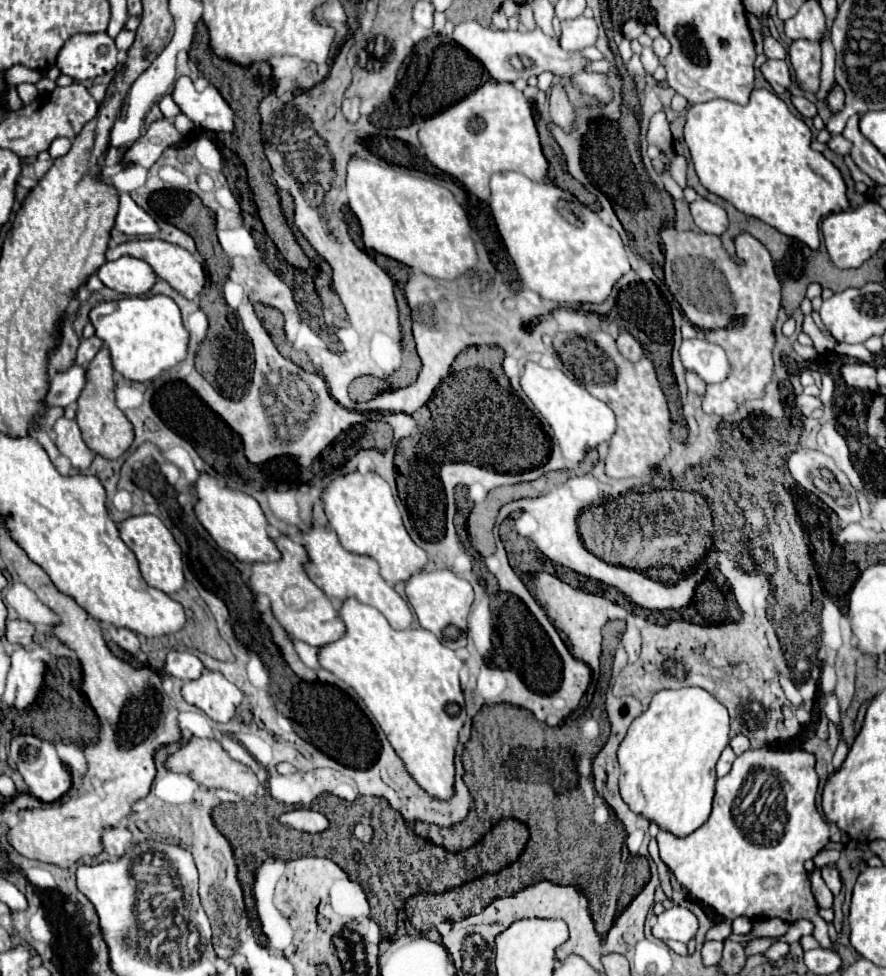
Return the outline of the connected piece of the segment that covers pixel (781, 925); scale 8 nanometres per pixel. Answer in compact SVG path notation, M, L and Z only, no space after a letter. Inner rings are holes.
M770 918L770 920L762 920L756 922L752 932L746 936L736 936L738 940L750 940L750 938L760 938L760 936L770 936L770 938L778 938L784 936L788 932L788 922L780 920L780 918Z

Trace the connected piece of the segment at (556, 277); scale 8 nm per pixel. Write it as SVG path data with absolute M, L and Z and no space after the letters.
M498 172L490 178L490 210L522 284L538 292L542 298L568 302L570 306L578 306L582 302L602 302L610 294L614 282L630 270L620 234L604 224L576 196L554 184L534 182L516 172Z

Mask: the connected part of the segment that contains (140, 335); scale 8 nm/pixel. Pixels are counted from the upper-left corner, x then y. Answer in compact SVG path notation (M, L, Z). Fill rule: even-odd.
M164 294L126 296L100 302L88 314L96 336L108 346L112 366L128 380L146 382L186 358L188 332L182 324L176 302Z

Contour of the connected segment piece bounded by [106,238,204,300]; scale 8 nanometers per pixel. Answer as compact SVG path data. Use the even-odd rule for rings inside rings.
M146 238L146 240L128 240L124 244L118 244L118 246L110 246L106 250L106 260L116 260L116 258L122 258L122 256L132 256L132 258L140 258L144 260L146 264L152 266L152 270L162 278L166 280L176 292L180 292L184 298L188 300L194 300L200 290L204 288L204 266L202 262L190 254L188 250L176 246L176 244L170 244L166 240L158 240L158 238Z

